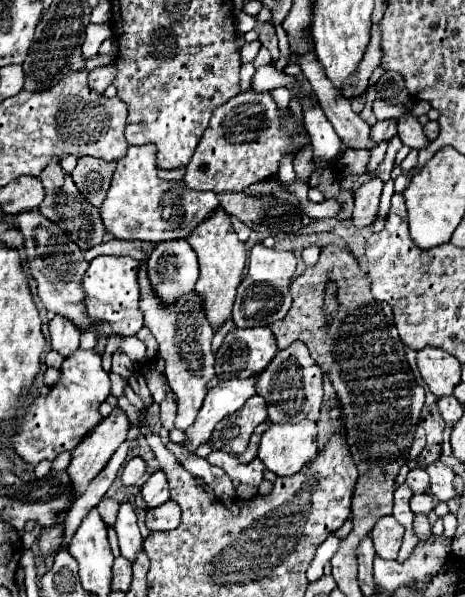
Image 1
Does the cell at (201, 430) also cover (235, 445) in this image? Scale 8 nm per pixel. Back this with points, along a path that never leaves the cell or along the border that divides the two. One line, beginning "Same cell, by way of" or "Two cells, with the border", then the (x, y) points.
Two cells, with the border (209, 442), (215, 426), (223, 418), (233, 415), (256, 393)

